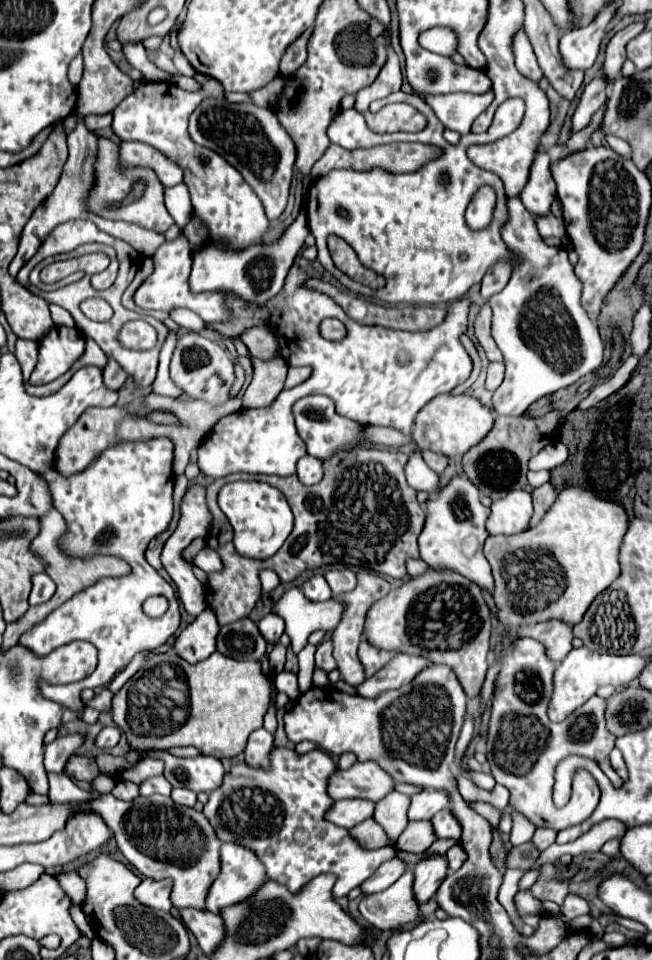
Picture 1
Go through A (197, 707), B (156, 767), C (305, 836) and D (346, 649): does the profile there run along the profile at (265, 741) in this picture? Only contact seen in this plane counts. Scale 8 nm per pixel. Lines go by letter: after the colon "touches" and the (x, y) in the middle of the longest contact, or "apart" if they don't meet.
A: touches (248, 739)
B: apart
C: touches (258, 766)
D: apart

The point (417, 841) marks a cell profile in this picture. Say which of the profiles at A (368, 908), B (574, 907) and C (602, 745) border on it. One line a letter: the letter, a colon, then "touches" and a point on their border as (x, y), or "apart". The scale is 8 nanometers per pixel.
A: apart
B: apart
C: apart

